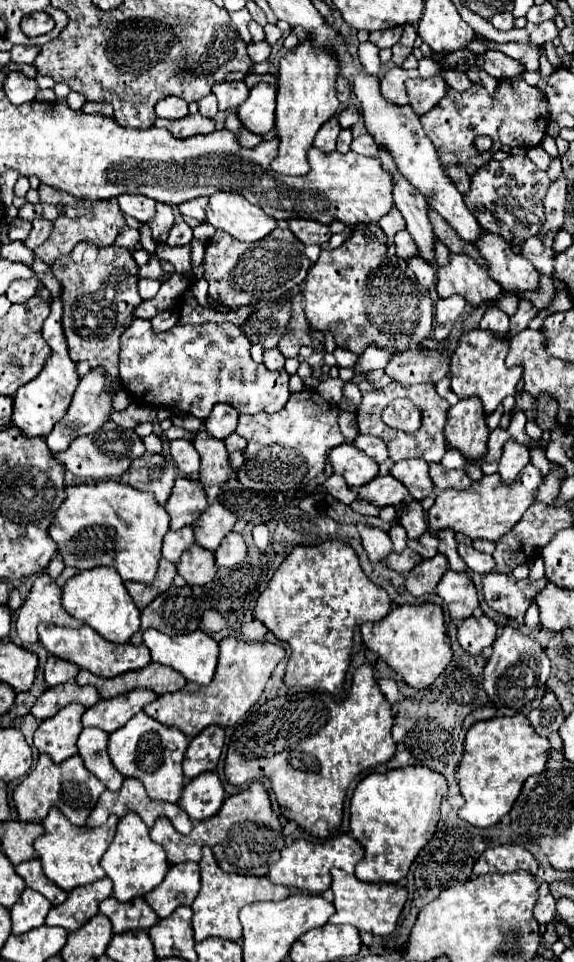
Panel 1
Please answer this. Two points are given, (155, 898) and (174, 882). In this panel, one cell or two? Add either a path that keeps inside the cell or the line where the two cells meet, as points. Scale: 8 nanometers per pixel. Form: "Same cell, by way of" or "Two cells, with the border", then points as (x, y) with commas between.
Same cell, by way of (163, 888)

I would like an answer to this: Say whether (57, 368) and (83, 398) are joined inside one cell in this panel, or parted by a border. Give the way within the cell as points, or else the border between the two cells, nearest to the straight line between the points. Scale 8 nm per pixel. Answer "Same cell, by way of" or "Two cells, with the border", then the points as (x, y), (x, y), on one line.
Two cells, with the border (44, 437), (51, 433), (55, 424), (62, 420), (63, 416), (67, 413), (80, 379)

